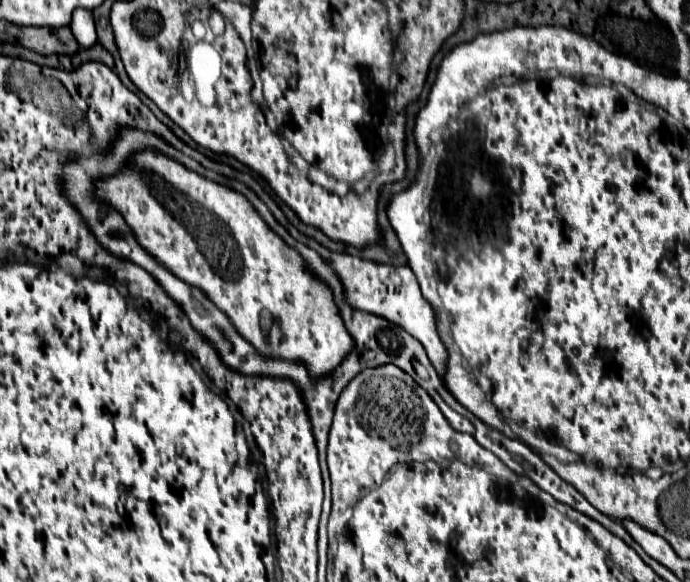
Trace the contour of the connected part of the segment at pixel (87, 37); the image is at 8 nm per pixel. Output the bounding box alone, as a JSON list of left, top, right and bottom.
[69,9,97,47]

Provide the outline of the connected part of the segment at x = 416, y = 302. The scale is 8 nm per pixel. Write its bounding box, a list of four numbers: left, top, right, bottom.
[255,187,447,377]

